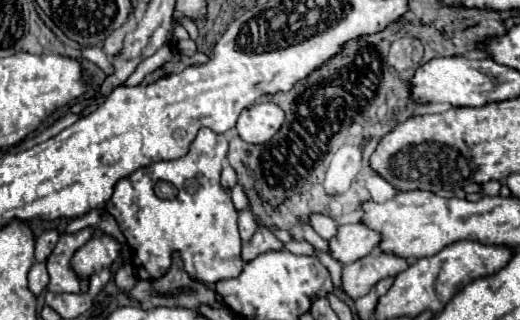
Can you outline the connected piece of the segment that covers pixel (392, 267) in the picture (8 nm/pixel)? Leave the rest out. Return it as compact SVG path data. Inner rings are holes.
M372 250L368 256L342 266L342 290L346 296L356 300L360 296L366 296L366 292L370 292L378 280L396 276L402 272L402 268L408 268L408 262L404 258L384 254L382 250Z

